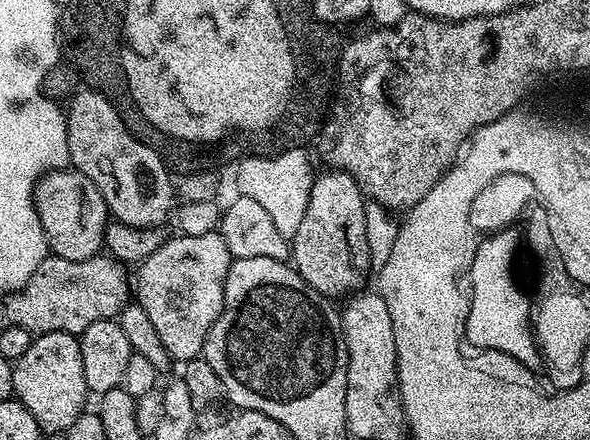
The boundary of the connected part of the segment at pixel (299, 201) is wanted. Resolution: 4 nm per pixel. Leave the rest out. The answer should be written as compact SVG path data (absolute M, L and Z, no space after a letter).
M290 148L268 158L242 158L236 167L238 191L244 197L256 200L271 215L275 228L279 228L287 239L292 239L303 220L303 212L307 212L315 177L315 170L309 167L309 158L303 151Z

